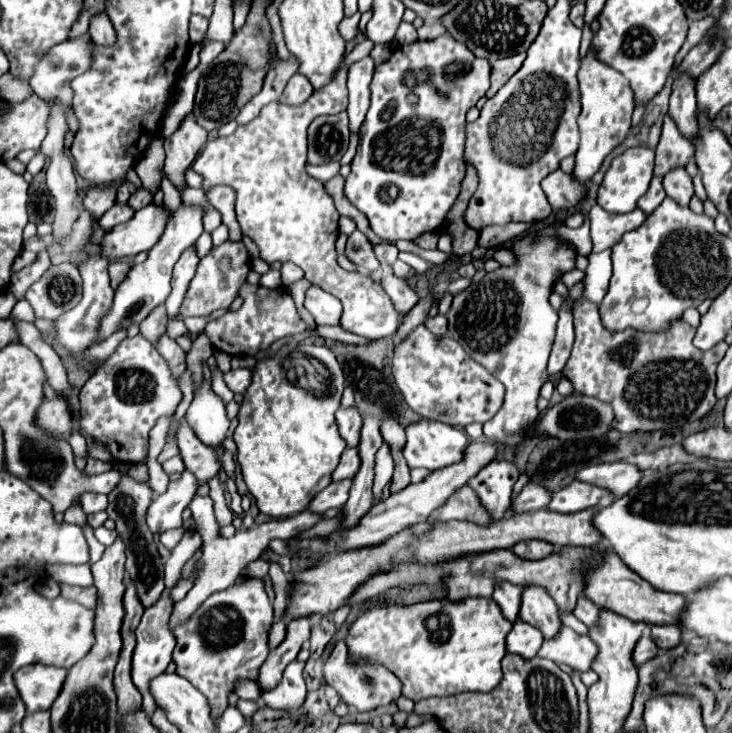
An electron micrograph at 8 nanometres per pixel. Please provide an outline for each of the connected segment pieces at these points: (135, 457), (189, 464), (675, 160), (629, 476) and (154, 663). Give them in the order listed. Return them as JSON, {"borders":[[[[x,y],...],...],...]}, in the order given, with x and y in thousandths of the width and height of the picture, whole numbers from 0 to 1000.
{"borders":[[[[195,458],[171,461],[108,532],[113,598],[135,603],[160,633],[190,633],[201,619],[204,587],[220,568],[236,568],[250,538],[225,488]]],[[[247,573],[247,584],[242,589],[242,606],[253,638],[264,644],[272,658],[286,658],[299,647],[302,633],[296,628],[296,614],[275,606],[275,600],[269,600],[266,589],[253,578],[253,573]]],[[[914,158],[906,166],[906,183],[898,196],[898,216],[895,216],[895,240],[908,240],[919,229],[936,226],[941,216],[949,210],[949,202],[939,196],[939,191],[925,180],[925,172]]],[[[857,630],[820,632],[792,638],[786,644],[786,652],[810,663],[832,666],[840,677],[851,677],[870,663],[876,644]]],[[[225,802],[220,816],[204,827],[193,843],[193,851],[187,854],[187,881],[184,881],[184,889],[182,889],[182,930],[184,936],[193,941],[195,947],[195,969],[201,971],[201,977],[209,977],[212,971],[212,955],[206,952],[204,947],[204,928],[209,928],[209,922],[217,922],[220,917],[225,917],[228,906],[234,903],[234,889],[239,884],[239,868],[234,865],[231,859],[231,840],[236,835],[236,816],[234,816],[234,805]]]]}

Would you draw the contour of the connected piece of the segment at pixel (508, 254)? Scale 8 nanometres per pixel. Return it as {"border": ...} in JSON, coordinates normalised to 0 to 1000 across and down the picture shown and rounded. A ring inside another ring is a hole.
{"border":[[[682,338],[682,341],[676,341],[673,352],[676,352],[679,357],[684,357],[687,363],[701,363],[701,360],[704,360],[704,344],[695,341],[695,338]]]}

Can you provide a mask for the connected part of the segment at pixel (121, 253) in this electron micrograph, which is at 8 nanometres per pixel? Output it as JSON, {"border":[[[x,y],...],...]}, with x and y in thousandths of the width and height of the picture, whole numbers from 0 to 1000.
{"border":[[[204,278],[184,289],[176,303],[160,306],[154,314],[143,317],[138,336],[138,352],[157,357],[163,352],[182,352],[190,344],[206,341],[209,333],[220,325],[220,317],[228,306],[228,289],[220,281]]]}

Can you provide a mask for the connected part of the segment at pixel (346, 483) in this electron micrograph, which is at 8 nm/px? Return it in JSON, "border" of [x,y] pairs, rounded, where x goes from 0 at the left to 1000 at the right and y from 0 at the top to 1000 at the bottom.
{"border":[[[480,652],[463,655],[463,658],[452,658],[444,668],[439,668],[428,679],[428,688],[422,688],[422,696],[444,698],[449,693],[466,693],[477,679],[477,666],[480,666]]]}

